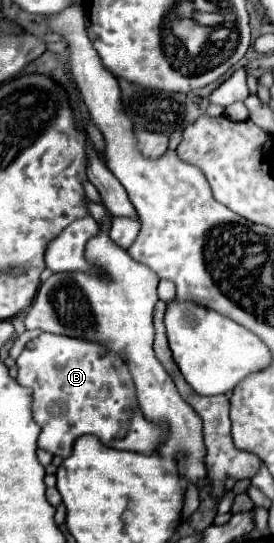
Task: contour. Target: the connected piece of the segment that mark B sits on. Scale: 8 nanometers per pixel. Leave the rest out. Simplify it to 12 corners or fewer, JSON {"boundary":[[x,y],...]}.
{"boundary":[[41,333],[17,359],[39,449],[91,433],[149,455],[127,365],[103,345]]}

